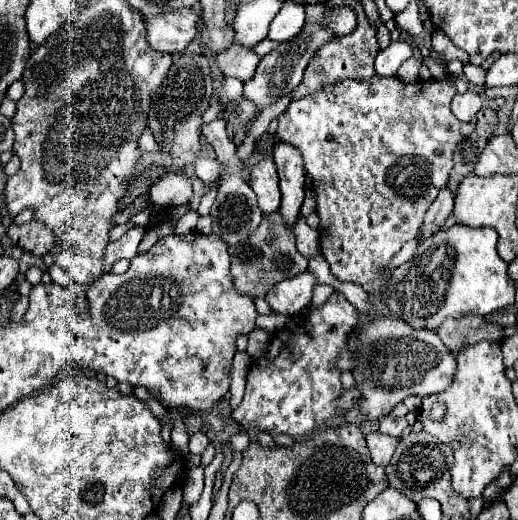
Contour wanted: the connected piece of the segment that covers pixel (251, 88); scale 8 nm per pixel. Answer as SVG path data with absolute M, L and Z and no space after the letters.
M306 23L304 29L296 37L292 37L290 41L282 43L278 49L268 53L266 57L262 57L262 61L256 69L256 75L244 83L244 97L248 101L252 101L260 113L264 107L268 107L268 105L276 103L278 99L282 99L284 95L288 95L302 81L302 73L304 73L308 61L312 59L312 55L316 53L316 49L322 43L330 41L332 37L334 37L332 31L328 31L320 25L314 25L314 23Z

